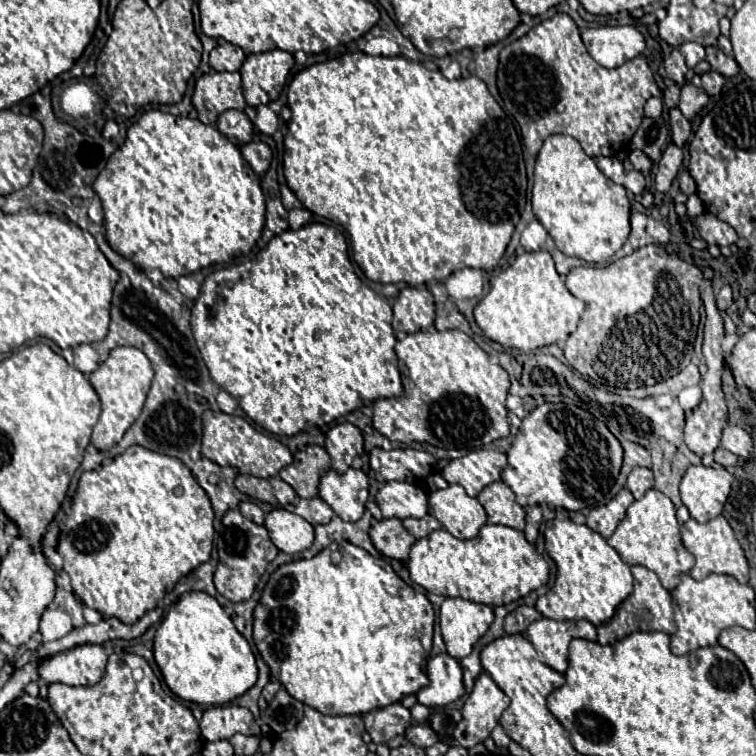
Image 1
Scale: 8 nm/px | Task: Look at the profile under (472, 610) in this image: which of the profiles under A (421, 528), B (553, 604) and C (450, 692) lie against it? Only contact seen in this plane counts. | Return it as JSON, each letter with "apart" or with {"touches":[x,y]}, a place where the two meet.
{"A":"apart","B":"apart","C":{"touches":[452,656]}}

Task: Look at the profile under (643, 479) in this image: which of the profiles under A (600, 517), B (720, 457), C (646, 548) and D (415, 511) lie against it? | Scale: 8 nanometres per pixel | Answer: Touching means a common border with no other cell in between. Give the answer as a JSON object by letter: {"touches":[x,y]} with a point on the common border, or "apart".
{"A":{"touches":[630,492]},"B":"apart","C":{"touches":[644,493]},"D":"apart"}

